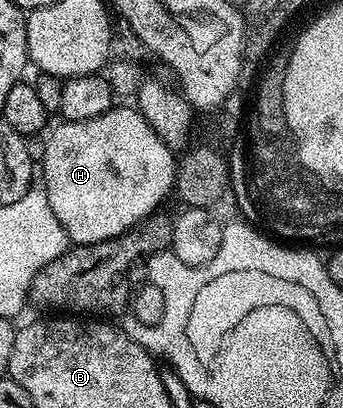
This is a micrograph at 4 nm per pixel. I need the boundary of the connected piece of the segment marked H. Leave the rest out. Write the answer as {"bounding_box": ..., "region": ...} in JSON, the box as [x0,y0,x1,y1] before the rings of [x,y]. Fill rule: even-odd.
{"bounding_box":[39,106,178,245],"region":[[[114,106],[106,110],[103,114],[99,114],[95,118],[87,118],[86,120],[65,120],[48,129],[45,140],[45,157],[39,160],[39,164],[45,167],[45,185],[43,191],[47,202],[51,206],[51,210],[55,214],[55,218],[59,220],[59,226],[65,231],[66,237],[74,245],[78,244],[98,244],[104,240],[116,240],[117,237],[122,236],[125,232],[134,231],[142,222],[148,221],[149,216],[161,203],[165,200],[165,195],[168,192],[172,193],[175,188],[175,181],[177,178],[178,165],[173,164],[173,156],[175,156],[174,149],[165,145],[159,138],[159,134],[155,134],[155,130],[151,130],[151,126],[143,118],[143,114],[138,112],[136,107],[129,106],[129,108],[120,108]]]}

